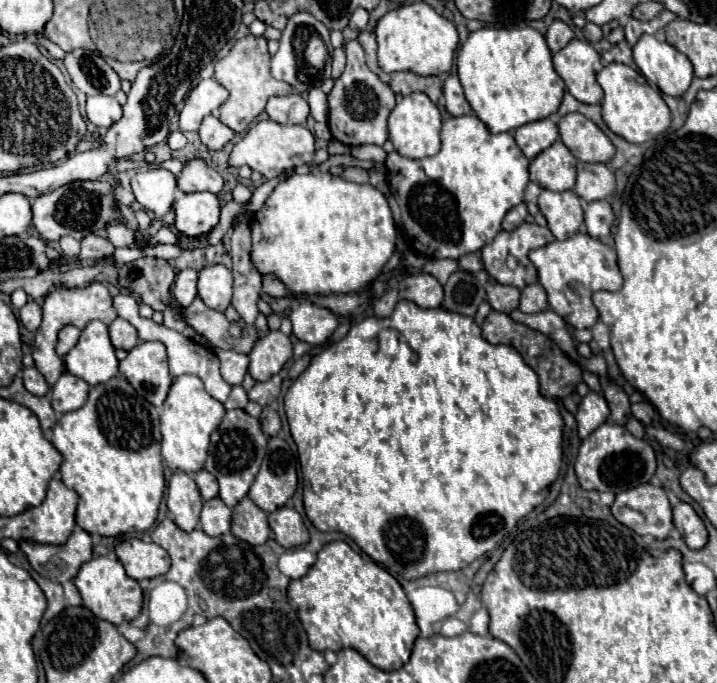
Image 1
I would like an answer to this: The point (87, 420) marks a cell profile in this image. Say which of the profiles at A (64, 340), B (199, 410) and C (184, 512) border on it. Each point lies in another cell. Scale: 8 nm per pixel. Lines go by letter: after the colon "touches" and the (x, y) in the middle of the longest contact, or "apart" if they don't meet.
A: apart
B: touches (161, 441)
C: touches (165, 493)

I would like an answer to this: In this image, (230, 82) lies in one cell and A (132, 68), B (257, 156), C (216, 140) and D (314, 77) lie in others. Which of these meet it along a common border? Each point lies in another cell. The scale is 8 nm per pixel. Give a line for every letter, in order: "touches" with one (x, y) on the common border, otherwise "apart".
A: apart
B: touches (250, 126)
C: touches (225, 124)
D: touches (279, 79)

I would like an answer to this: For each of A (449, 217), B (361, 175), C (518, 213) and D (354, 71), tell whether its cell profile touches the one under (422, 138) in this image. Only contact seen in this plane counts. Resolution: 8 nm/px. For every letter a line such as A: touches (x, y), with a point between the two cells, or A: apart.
A: touches (426, 156)
B: apart
C: apart
D: touches (388, 116)

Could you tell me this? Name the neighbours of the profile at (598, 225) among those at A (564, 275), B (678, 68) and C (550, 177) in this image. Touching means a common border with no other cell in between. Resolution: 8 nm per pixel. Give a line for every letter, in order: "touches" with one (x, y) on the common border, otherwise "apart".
A: touches (595, 238)
B: apart
C: apart

